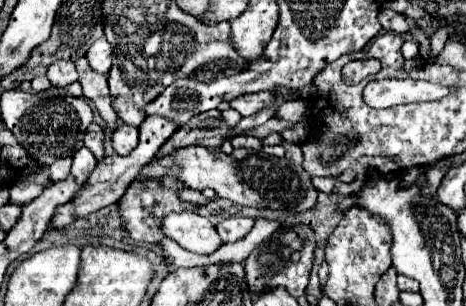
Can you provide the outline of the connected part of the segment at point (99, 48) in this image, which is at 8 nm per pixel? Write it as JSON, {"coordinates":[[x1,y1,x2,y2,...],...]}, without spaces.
{"coordinates":[[98,39,86,53,86,59,96,73,108,73,112,67,112,57,112,45,106,39]]}

